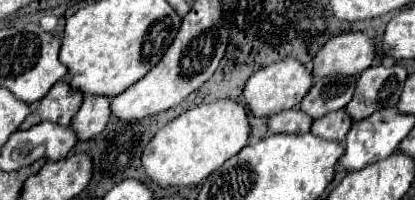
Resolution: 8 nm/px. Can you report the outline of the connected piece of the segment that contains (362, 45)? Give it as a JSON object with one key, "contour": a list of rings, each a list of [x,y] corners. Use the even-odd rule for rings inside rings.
{"contour":[[[341,33],[331,37],[313,59],[313,77],[359,75],[375,57],[375,43],[363,33]]]}

